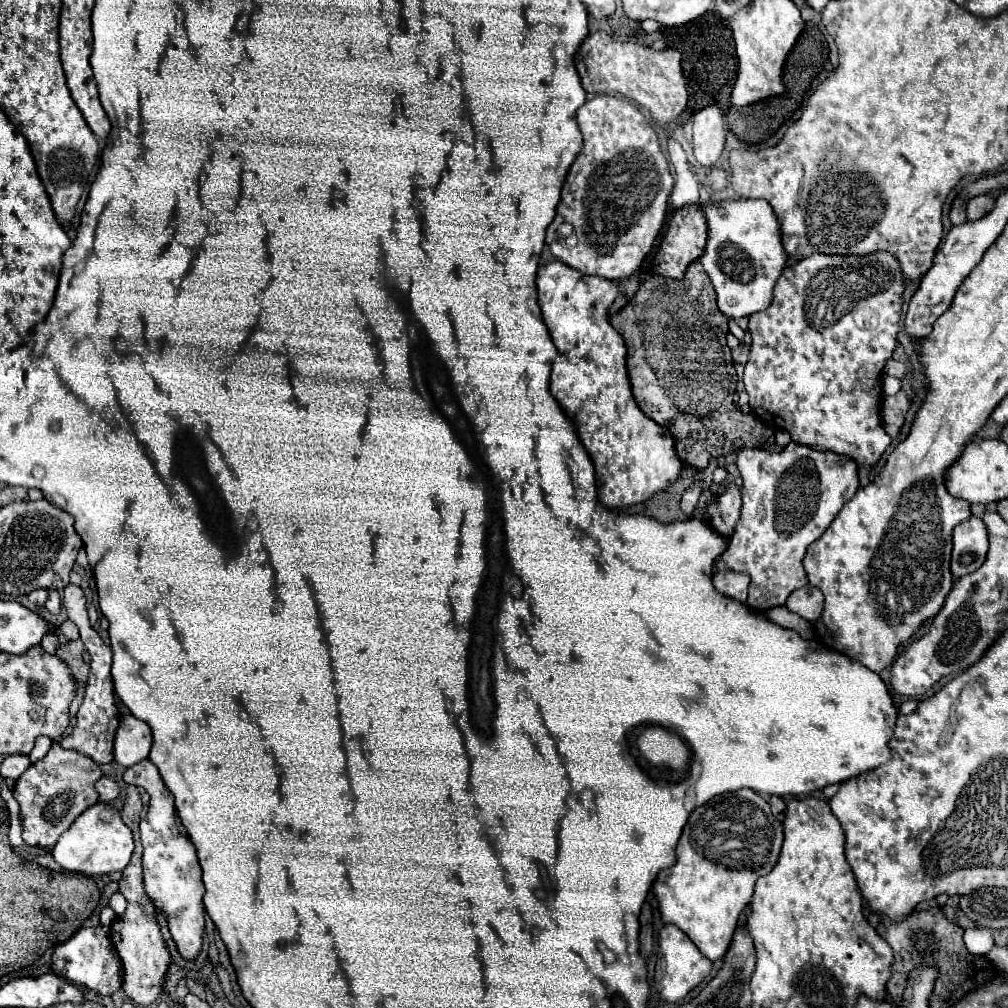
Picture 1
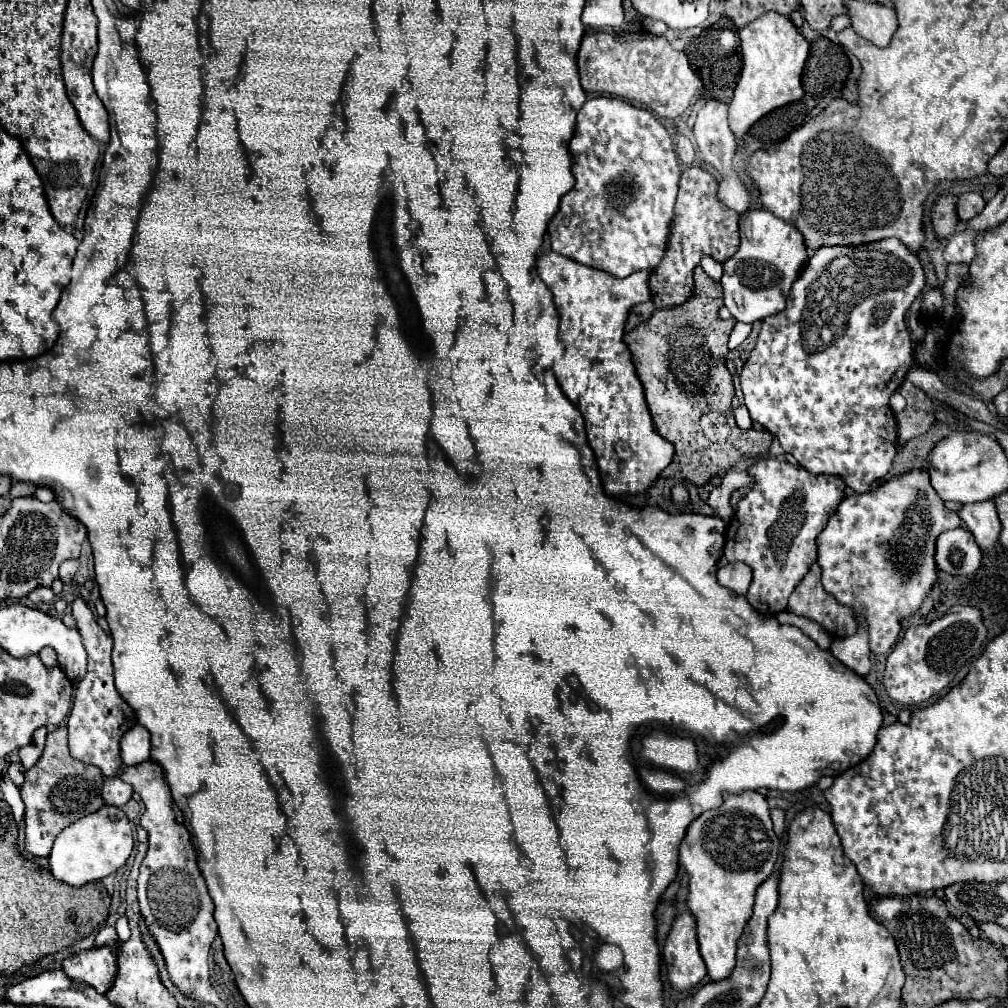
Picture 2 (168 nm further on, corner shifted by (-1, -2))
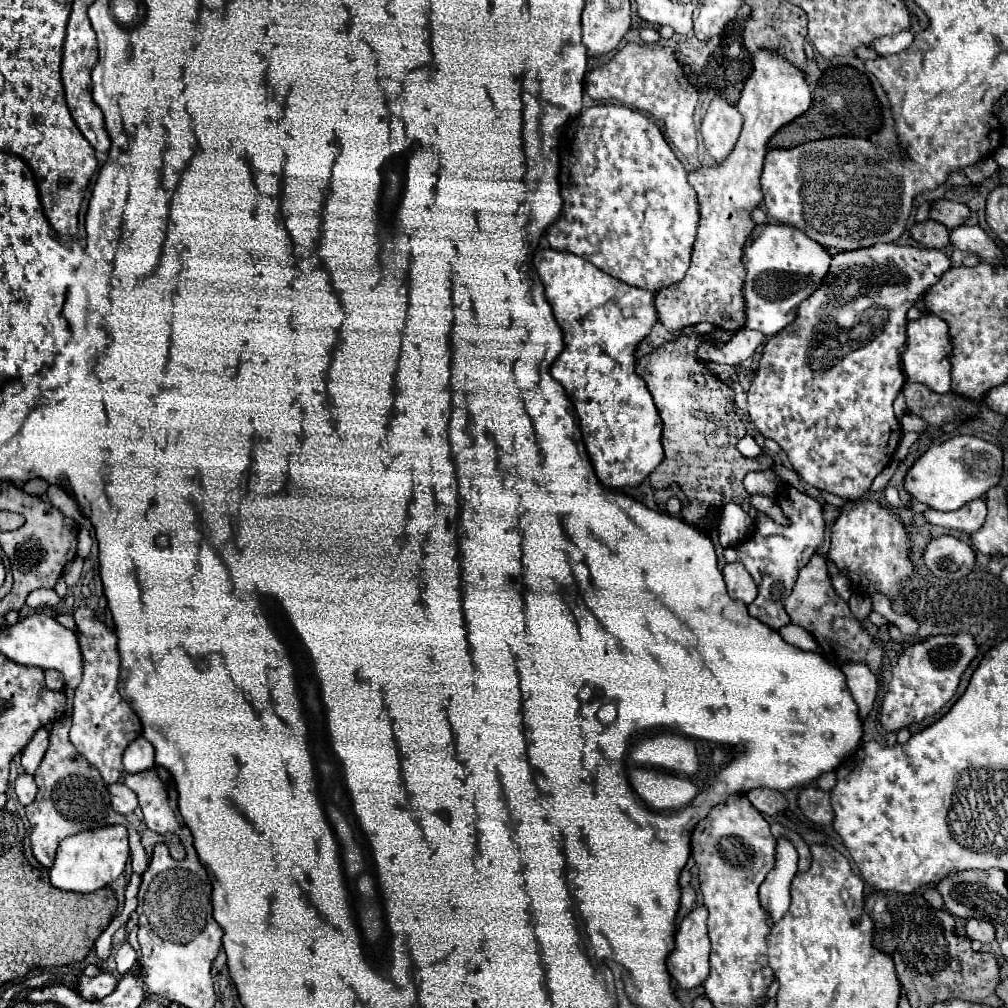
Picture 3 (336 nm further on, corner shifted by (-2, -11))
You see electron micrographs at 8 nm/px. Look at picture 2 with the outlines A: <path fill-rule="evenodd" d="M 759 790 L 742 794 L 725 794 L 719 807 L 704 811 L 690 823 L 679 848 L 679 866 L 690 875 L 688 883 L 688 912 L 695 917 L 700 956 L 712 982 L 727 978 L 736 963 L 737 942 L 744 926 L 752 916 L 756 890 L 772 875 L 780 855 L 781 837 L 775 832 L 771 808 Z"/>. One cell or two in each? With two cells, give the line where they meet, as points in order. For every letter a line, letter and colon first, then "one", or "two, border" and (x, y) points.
A: one

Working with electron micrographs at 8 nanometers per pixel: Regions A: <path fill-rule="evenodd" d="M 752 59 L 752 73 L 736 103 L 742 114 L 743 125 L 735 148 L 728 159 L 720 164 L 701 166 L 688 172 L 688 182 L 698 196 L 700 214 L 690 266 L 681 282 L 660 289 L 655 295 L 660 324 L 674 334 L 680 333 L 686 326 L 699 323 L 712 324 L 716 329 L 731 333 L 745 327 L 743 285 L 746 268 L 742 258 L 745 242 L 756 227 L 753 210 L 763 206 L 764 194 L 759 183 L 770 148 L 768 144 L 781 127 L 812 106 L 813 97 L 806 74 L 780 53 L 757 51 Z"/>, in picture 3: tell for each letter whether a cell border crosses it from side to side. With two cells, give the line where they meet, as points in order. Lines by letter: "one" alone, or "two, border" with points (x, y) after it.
A: one

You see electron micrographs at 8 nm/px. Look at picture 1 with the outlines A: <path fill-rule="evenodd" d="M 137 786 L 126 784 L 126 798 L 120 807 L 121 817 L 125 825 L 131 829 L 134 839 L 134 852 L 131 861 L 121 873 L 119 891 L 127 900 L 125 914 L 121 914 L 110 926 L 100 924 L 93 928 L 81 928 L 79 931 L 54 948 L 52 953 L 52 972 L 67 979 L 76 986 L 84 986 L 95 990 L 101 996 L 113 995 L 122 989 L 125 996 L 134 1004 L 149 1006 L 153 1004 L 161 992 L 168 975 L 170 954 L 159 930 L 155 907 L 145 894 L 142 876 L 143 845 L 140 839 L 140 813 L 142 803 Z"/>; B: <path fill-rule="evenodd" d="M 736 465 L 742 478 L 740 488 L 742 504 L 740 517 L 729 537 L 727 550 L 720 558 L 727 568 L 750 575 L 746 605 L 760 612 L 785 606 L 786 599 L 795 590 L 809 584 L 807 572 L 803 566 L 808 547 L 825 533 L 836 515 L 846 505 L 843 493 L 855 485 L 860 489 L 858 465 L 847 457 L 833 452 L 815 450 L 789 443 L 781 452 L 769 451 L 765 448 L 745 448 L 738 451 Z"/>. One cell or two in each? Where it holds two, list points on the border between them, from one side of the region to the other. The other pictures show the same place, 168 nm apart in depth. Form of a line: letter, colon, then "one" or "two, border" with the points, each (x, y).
A: two, border (110, 926), (109, 938), (122, 969), (120, 988)
B: one

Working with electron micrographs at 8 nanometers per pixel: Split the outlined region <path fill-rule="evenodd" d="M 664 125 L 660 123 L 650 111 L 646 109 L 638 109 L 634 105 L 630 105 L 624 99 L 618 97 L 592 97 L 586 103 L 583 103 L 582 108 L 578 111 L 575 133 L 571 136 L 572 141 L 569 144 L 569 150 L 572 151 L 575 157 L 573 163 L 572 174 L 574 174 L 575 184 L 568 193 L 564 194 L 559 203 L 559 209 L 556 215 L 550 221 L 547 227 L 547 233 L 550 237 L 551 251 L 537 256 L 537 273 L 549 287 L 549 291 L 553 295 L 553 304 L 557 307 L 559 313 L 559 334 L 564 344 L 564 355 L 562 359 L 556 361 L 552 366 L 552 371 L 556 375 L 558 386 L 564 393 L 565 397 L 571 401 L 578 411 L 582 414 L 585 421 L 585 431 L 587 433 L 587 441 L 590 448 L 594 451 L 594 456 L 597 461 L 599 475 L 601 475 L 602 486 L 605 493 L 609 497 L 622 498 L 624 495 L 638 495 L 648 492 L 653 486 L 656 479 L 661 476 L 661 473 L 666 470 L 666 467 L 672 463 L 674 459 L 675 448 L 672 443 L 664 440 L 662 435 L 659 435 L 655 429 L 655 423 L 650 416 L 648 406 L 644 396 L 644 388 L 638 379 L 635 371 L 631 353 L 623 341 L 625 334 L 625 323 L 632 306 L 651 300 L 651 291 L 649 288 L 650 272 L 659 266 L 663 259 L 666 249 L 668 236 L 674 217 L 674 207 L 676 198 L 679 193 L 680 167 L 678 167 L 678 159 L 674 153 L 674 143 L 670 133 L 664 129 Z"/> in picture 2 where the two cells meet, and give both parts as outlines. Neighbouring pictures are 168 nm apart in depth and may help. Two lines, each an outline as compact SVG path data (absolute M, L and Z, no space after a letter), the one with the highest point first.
M592 97L592 99L588 99L586 103L583 103L582 108L578 111L575 133L571 136L572 141L569 144L569 150L572 151L573 157L575 157L575 163L573 163L572 167L575 184L561 198L559 209L556 215L553 215L547 227L552 251L555 251L559 255L564 255L564 257L569 257L569 259L573 259L573 261L581 265L599 269L600 271L613 275L613 277L619 278L628 277L631 273L642 270L651 272L656 266L659 266L664 256L673 223L674 207L679 193L679 181L681 179L678 159L676 159L676 153L674 153L674 143L672 143L670 133L664 128L664 125L650 111L638 109L638 107L634 107L628 101L618 99L618 97Z
M552 250L538 253L536 267L553 295L564 344L564 355L553 364L552 371L562 393L584 418L587 441L594 451L605 493L615 498L646 493L675 455L673 444L655 429L644 388L623 341L631 307L651 300L650 272L642 270L625 278L613 277Z

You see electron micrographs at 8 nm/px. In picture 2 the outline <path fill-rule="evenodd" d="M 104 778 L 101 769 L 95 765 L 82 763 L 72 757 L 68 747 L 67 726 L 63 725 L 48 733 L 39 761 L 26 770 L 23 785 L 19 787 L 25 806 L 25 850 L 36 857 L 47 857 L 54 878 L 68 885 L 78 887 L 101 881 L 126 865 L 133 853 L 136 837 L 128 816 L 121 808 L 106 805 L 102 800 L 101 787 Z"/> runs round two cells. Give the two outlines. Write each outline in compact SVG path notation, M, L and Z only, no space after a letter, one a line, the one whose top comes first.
M66 725L48 733L39 761L26 770L23 785L19 787L25 806L25 850L36 857L48 858L62 830L104 806L101 796L104 778L101 769L82 763L69 753Z
M104 804L59 833L47 858L50 871L58 881L75 887L101 881L126 865L133 853L135 838L125 812L121 808Z

